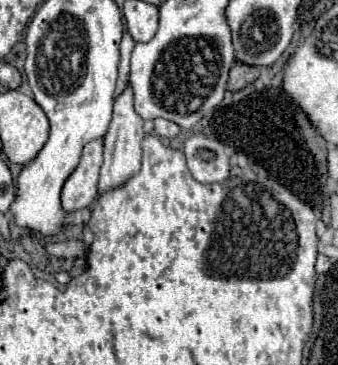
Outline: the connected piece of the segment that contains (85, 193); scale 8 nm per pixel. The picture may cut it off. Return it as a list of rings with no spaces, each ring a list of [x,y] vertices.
[[[97,139],[87,143],[79,165],[67,177],[61,191],[61,205],[67,213],[89,207],[97,199],[97,181],[99,181],[101,161],[103,161],[103,141]]]

